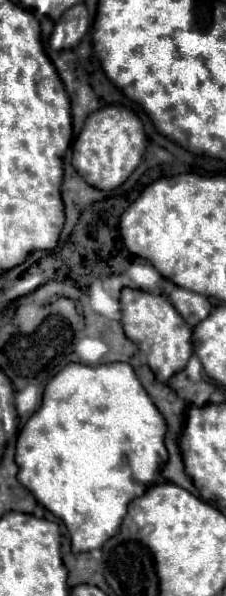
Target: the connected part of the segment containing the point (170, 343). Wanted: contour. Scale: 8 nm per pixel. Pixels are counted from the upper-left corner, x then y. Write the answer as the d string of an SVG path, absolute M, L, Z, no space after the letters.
M123 288L121 290L121 324L129 340L133 340L147 356L147 364L153 370L159 382L167 382L175 372L183 370L189 356L193 354L191 346L191 328L187 322L177 314L173 304L163 296L153 296L143 290Z

